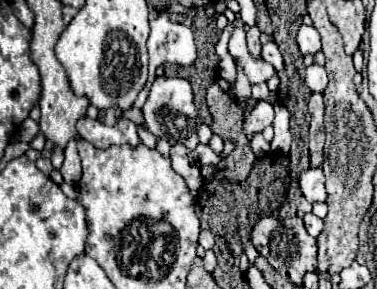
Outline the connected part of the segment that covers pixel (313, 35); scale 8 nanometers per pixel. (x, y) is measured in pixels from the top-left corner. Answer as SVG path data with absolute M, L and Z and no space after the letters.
M301 25L299 35L297 35L297 43L299 43L299 51L303 55L315 55L321 49L321 37L317 33L315 27L311 25Z

